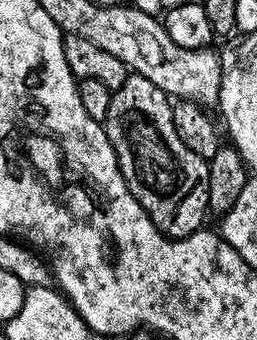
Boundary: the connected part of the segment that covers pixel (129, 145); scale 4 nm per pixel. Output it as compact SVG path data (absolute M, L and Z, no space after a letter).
M129 73L126 84L113 90L110 109L103 122L104 131L116 153L118 168L128 185L128 191L138 200L138 204L148 213L148 219L155 224L166 238L185 238L205 225L204 217L209 217L208 193L210 192L210 172L208 159L190 152L174 129L172 102L170 95L162 92L158 84L150 84L146 76Z

